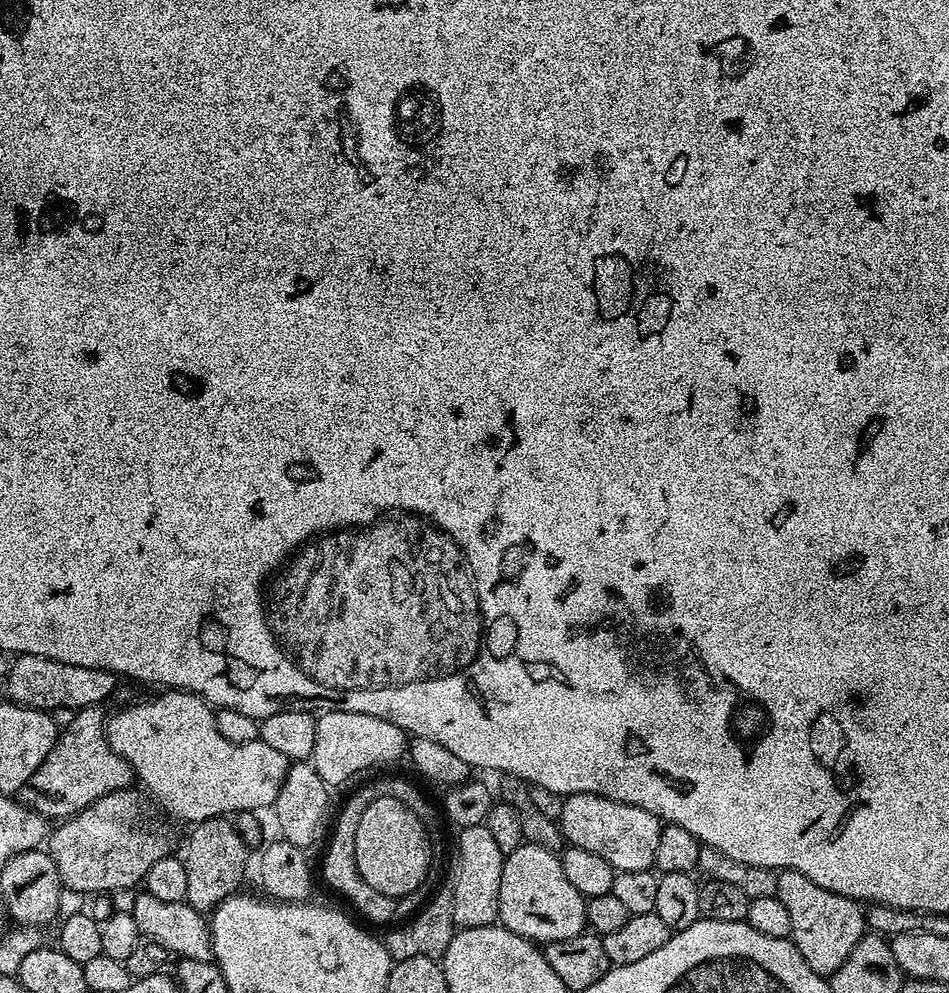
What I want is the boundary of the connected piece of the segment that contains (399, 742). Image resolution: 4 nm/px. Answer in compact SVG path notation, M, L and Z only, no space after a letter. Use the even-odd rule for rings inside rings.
M320 712L316 716L314 750L310 762L318 770L318 778L329 786L344 784L351 776L388 764L406 752L406 733L394 722L357 712Z

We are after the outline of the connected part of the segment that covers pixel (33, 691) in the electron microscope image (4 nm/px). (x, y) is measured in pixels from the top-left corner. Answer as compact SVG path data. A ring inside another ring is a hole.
M17 655L6 673L7 699L13 704L51 712L54 708L94 708L103 705L104 699L116 688L115 672L94 670L90 666L70 666L41 656Z

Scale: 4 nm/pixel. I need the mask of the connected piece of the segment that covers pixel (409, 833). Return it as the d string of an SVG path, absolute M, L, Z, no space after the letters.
M381 798L362 813L354 838L354 858L358 862L358 874L374 890L384 896L407 898L414 890L425 887L428 867L434 864L432 847L426 826L413 810L396 798Z

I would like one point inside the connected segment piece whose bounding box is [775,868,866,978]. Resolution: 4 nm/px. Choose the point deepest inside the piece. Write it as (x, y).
(825, 926)

